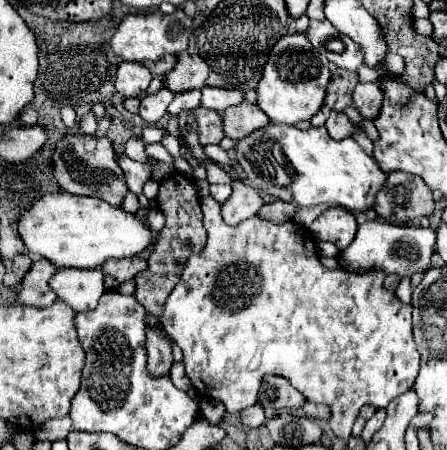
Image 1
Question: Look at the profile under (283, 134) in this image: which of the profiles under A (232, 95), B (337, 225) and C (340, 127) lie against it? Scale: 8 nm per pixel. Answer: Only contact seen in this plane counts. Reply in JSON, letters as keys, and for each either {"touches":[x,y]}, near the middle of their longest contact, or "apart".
{"A":"apart","B":{"touches":[343,208]},"C":{"touches":[333,137]}}

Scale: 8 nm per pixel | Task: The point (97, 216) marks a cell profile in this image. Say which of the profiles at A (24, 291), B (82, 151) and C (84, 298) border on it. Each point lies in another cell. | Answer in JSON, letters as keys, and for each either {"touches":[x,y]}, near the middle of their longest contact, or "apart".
{"A":{"touches":[50,262]},"B":{"touches":[91,196]},"C":{"touches":[78,268]}}

